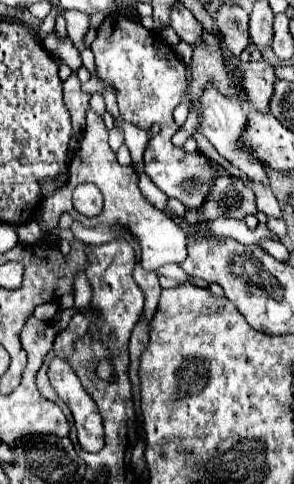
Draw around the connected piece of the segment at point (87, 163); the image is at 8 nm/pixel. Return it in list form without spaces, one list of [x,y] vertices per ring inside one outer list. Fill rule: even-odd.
[[[93,109],[87,111],[85,133],[79,141],[79,149],[75,151],[75,155],[71,159],[69,177],[67,177],[65,187],[57,189],[49,199],[43,201],[41,227],[45,231],[57,227],[61,213],[71,213],[71,217],[75,221],[81,221],[85,227],[97,227],[97,225],[125,227],[131,235],[135,235],[139,239],[139,245],[141,245],[141,251],[143,251],[141,265],[143,265],[145,271],[157,271],[165,263],[183,263],[187,259],[187,237],[185,237],[185,233],[165,213],[157,211],[145,199],[145,195],[139,189],[139,175],[135,173],[135,169],[131,165],[123,167],[123,165],[117,163],[115,151],[107,143],[107,129],[103,125],[103,119]],[[85,181],[95,183],[105,197],[103,211],[97,217],[83,217],[71,203],[71,193],[73,193],[75,185],[85,183]]]

